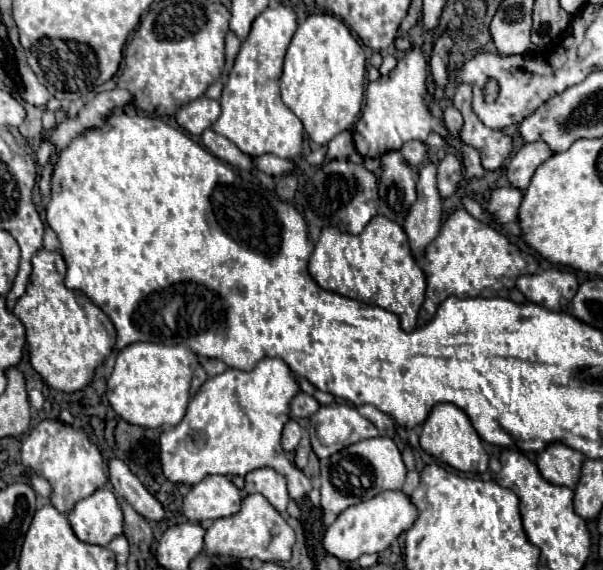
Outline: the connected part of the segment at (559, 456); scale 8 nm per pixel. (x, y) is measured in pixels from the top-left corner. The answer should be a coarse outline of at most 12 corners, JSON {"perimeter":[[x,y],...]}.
{"perimeter":[[553,443],[537,455],[549,483],[575,489],[583,453]]}

